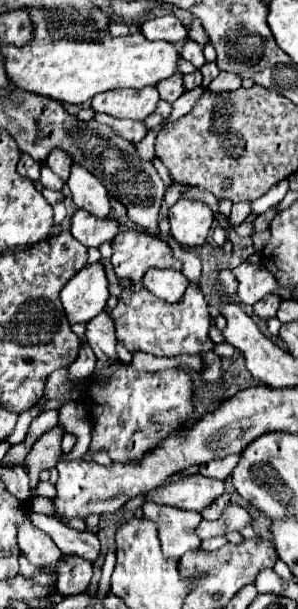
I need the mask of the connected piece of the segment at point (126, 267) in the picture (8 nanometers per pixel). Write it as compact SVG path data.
M141 229L117 233L113 245L113 269L119 279L129 279L133 287L143 287L143 277L149 269L181 269L181 261L171 255L169 245L161 239L151 239Z

